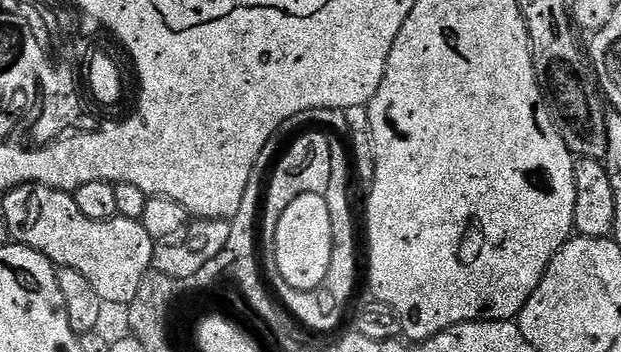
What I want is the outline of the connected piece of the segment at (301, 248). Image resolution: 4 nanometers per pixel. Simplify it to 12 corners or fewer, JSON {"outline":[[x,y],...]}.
{"outline":[[322,194],[296,196],[273,223],[281,285],[328,276],[332,228]]}

